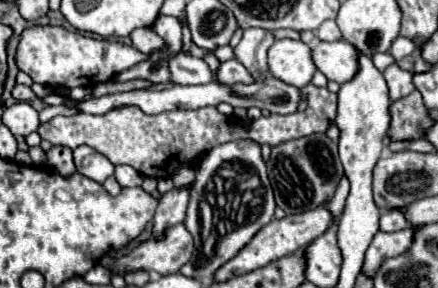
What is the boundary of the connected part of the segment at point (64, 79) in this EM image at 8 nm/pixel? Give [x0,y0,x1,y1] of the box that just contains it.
[16,26,146,88]

